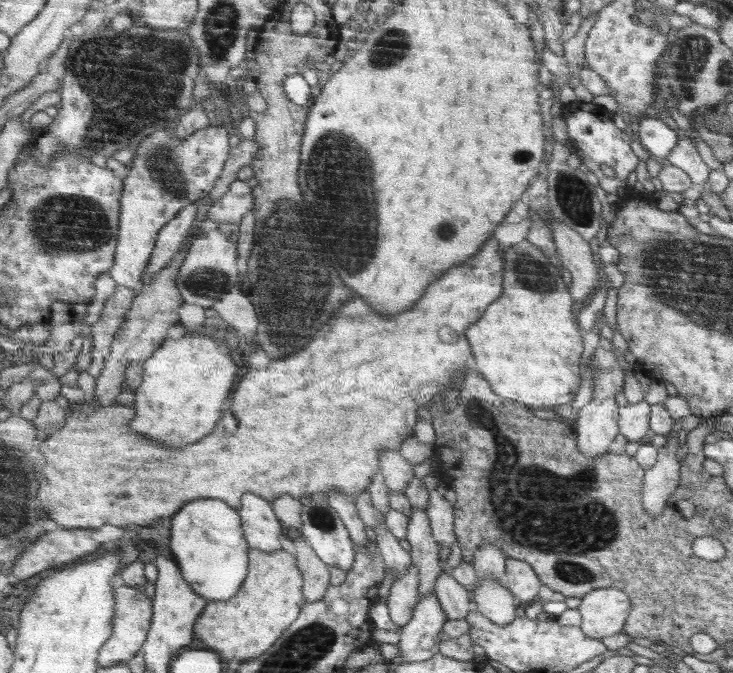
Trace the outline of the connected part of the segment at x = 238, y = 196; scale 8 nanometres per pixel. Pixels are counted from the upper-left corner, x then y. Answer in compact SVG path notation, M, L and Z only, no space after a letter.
M237 179L230 184L222 198L208 210L208 219L218 224L239 225L248 210L253 210L252 190L247 182Z

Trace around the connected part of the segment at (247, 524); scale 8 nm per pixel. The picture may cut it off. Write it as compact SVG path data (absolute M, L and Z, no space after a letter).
M248 494L242 500L244 508L240 508L240 516L244 516L244 532L248 532L252 548L268 554L278 551L278 536L282 534L282 528L279 517L274 518L270 504L254 494Z

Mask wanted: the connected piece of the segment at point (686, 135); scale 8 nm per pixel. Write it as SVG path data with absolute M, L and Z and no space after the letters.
M685 127L680 131L679 142L670 152L665 162L684 170L689 175L692 184L703 185L708 181L711 172L702 161L692 142L692 135Z

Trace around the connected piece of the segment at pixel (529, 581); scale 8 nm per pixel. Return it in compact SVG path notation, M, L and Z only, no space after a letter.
M516 558L506 559L503 586L508 592L512 592L517 604L529 604L533 601L541 585L541 580L528 562Z

